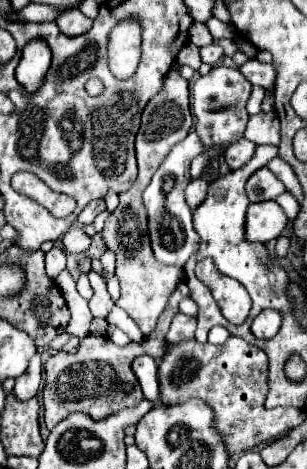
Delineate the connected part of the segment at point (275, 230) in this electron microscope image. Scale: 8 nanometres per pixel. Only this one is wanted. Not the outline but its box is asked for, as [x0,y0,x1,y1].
[245,200,287,244]

